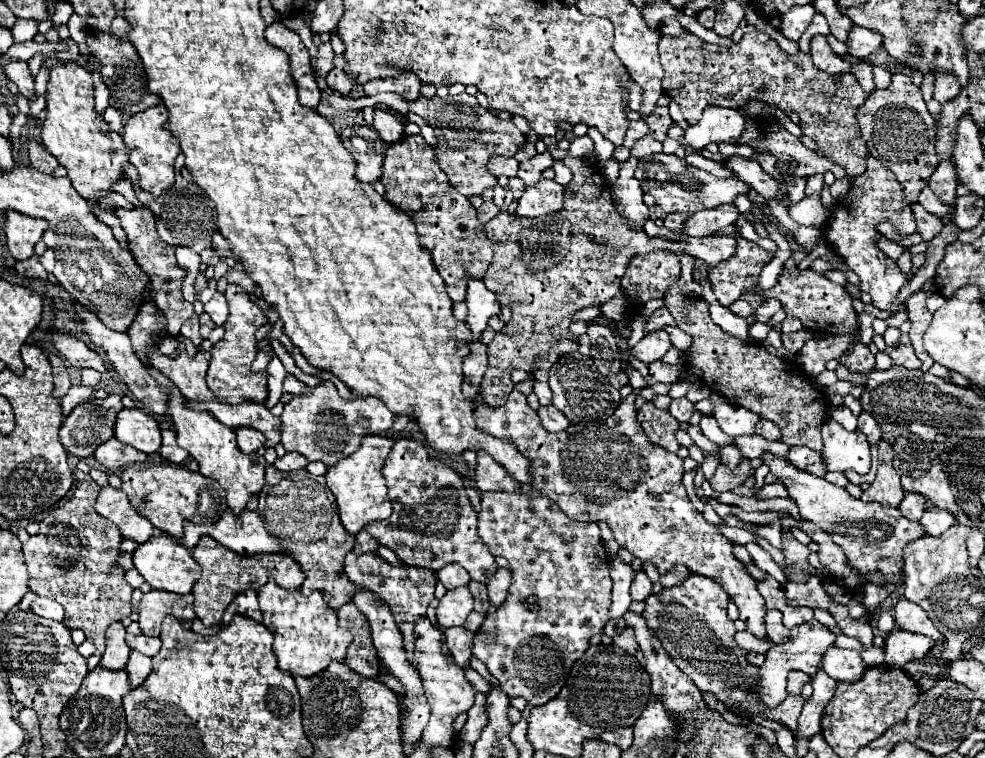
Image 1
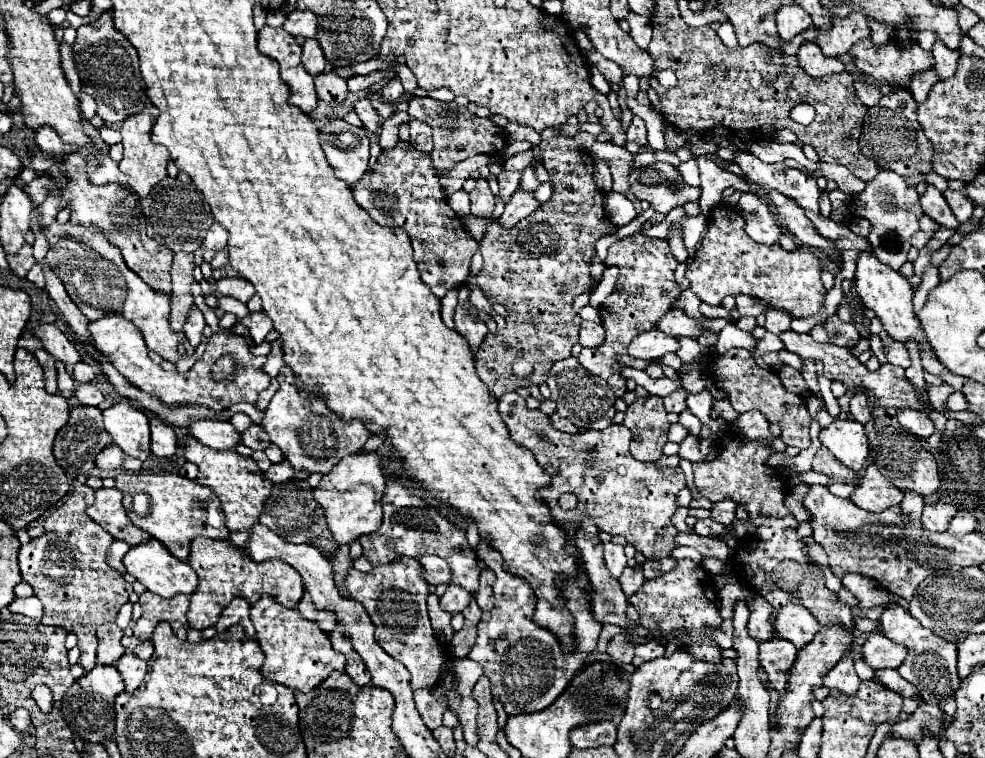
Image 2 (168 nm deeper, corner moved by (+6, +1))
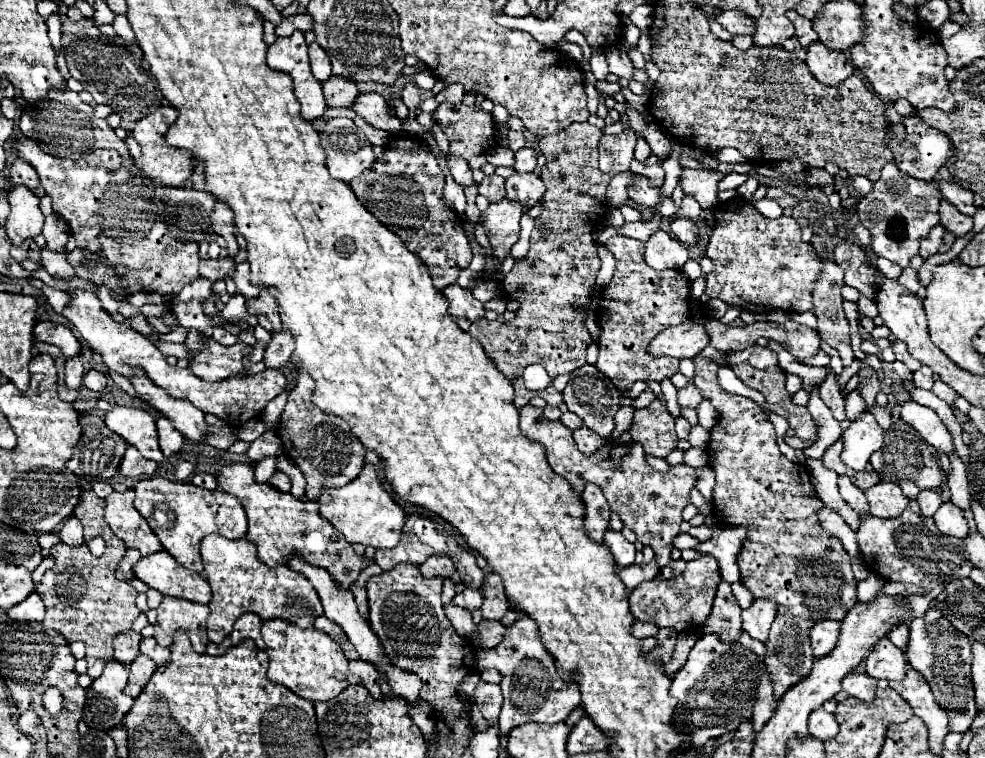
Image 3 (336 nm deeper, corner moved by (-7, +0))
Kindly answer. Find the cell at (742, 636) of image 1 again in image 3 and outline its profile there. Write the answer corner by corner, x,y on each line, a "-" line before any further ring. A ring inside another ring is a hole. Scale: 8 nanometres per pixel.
726,581
720,583
718,595
712,607
712,613
702,625
704,633
718,633
724,643
736,643
740,631
742,631
742,609
732,595
732,589

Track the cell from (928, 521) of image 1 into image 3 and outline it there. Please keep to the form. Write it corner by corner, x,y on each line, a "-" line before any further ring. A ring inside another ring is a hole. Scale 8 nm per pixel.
944,503
934,513
934,523
944,535
952,535
958,539
964,539
968,535
968,523
962,517
962,511
954,503

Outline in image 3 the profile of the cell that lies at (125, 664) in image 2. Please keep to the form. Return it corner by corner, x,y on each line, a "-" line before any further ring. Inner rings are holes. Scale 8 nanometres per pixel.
138,655
130,663
130,679
124,693
130,697
138,697
154,671
156,671
156,663
152,663
152,659
148,659
146,655

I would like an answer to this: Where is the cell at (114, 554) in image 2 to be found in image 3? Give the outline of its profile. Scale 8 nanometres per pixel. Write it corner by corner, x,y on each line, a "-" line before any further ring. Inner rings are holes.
130,549
130,551
126,553
126,557
120,561
120,565
118,565
118,569
116,569
116,577
118,577
120,581
130,581
130,579
134,579
134,565
136,565
136,561
140,558
140,551

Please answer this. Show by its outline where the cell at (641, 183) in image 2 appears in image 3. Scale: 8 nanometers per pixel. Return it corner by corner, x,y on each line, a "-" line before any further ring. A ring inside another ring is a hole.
638,177
632,187
628,187
628,199
634,201
636,205
644,205
644,207
652,207
654,203
660,203
660,189
650,187
646,177

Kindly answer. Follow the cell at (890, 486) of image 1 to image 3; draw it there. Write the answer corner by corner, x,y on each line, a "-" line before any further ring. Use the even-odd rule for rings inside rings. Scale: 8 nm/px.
880,481
878,485
866,489
864,495
870,503
870,513
882,519
898,517
910,501
896,483
888,483
888,481

